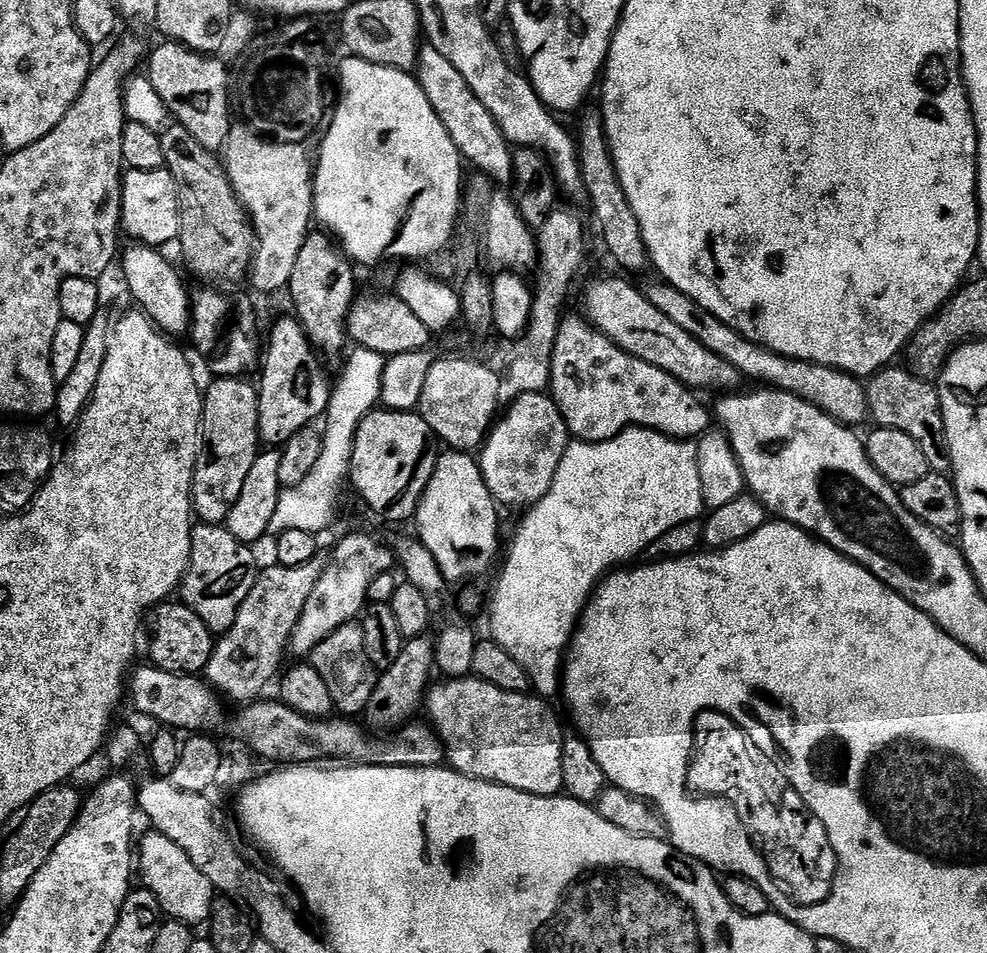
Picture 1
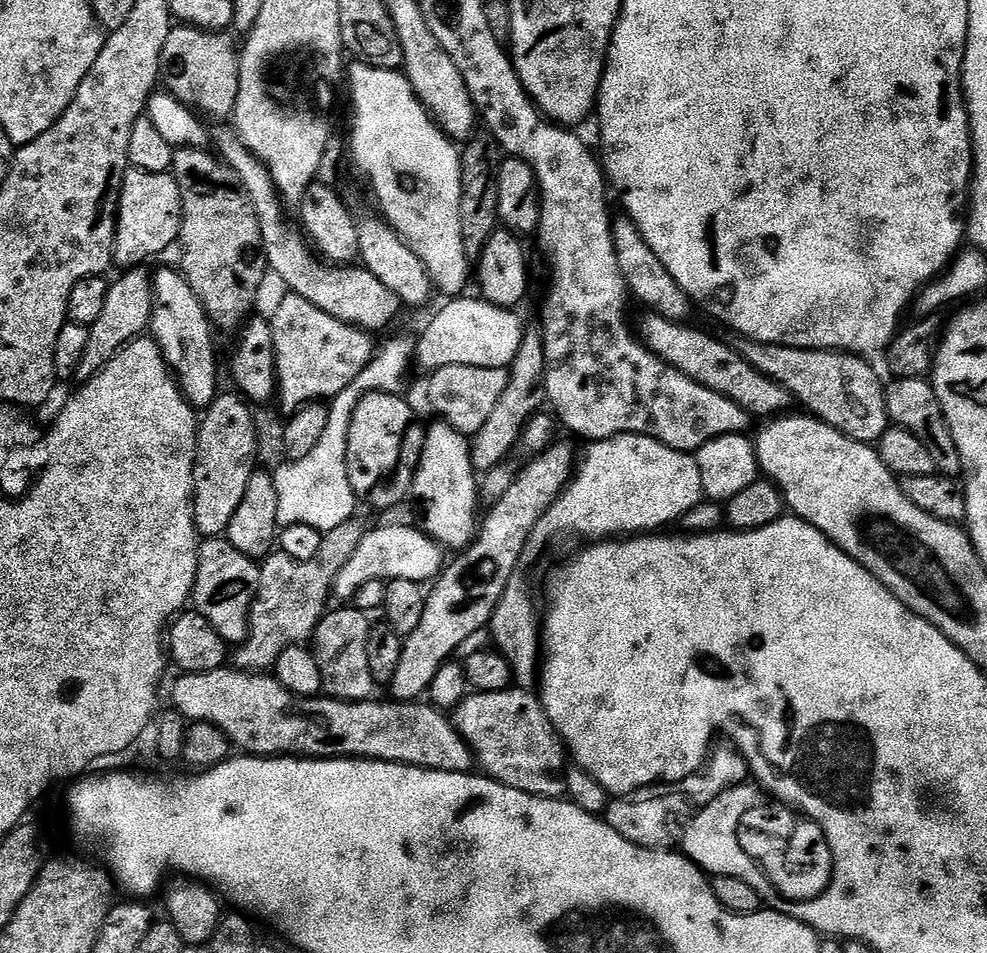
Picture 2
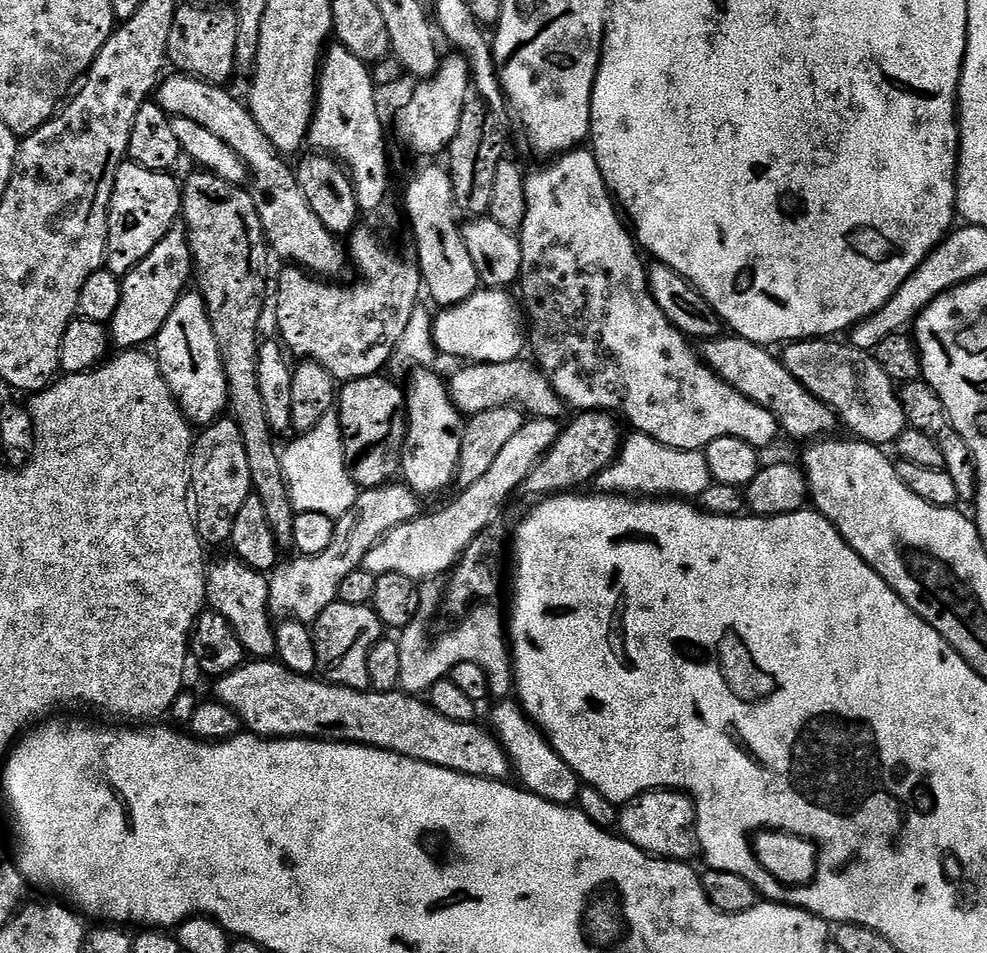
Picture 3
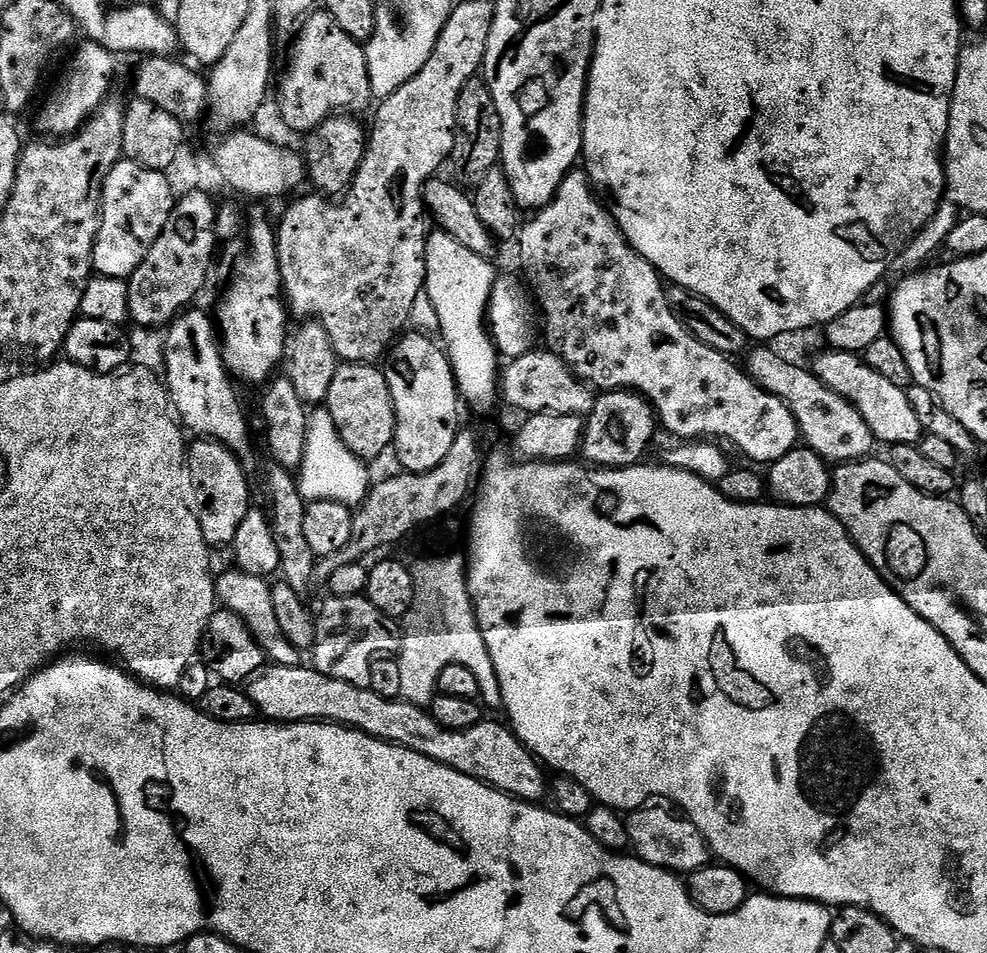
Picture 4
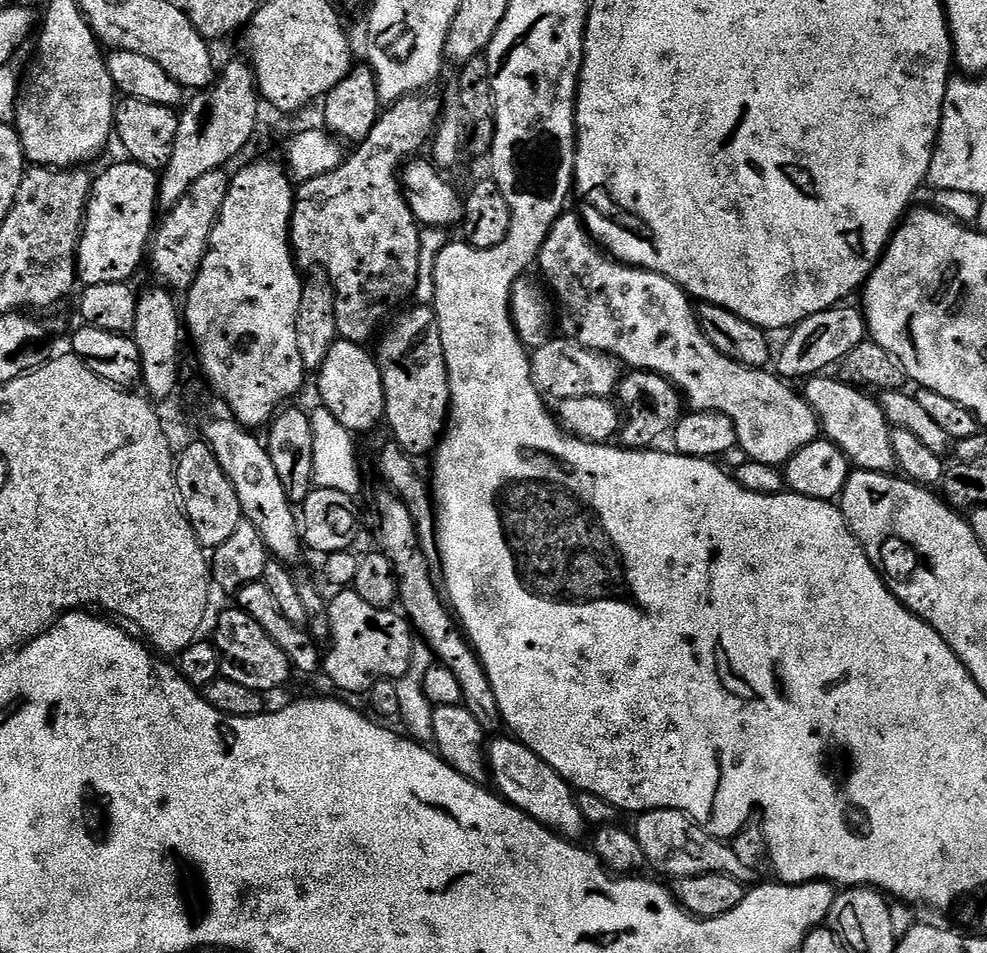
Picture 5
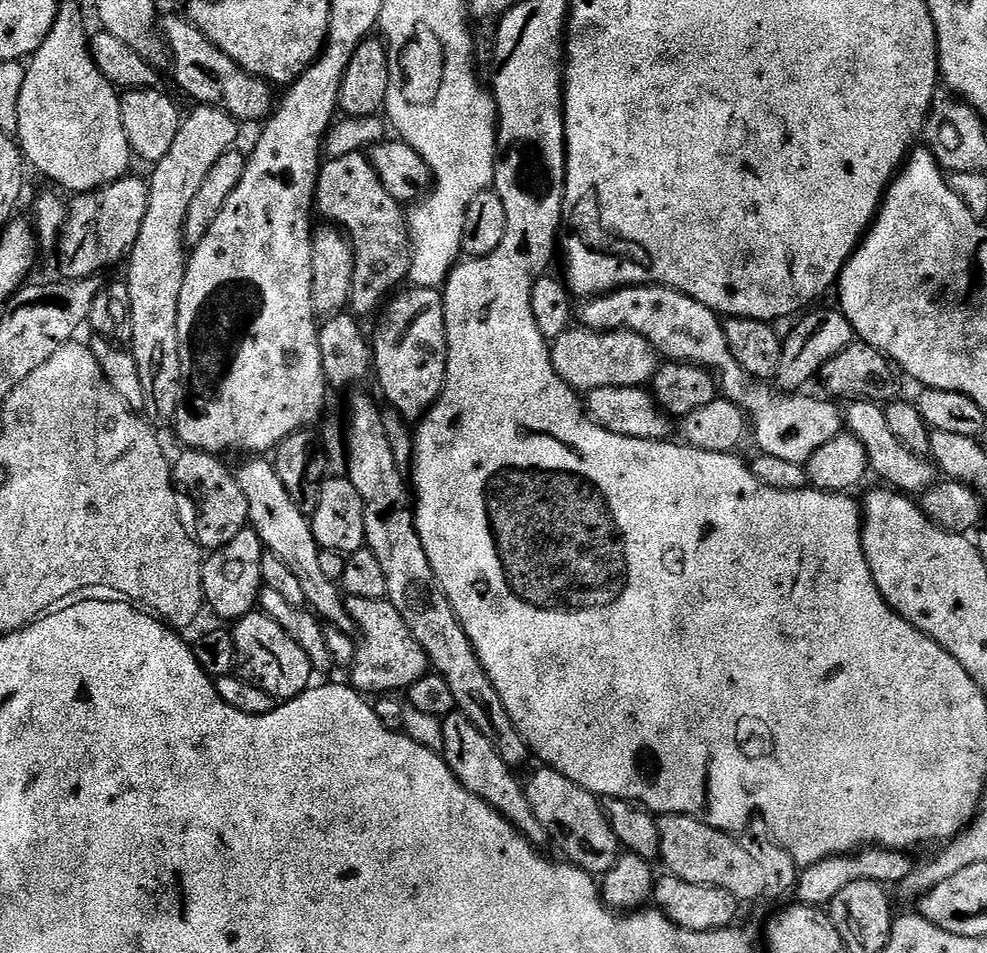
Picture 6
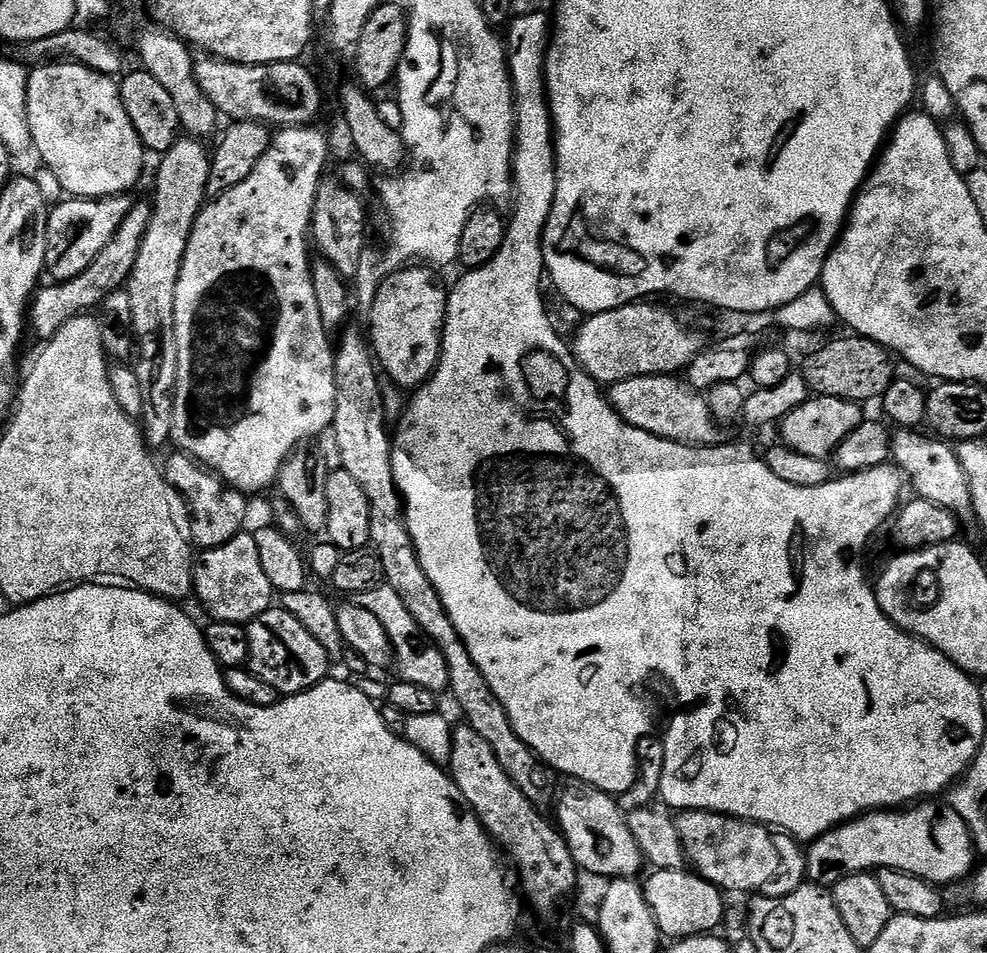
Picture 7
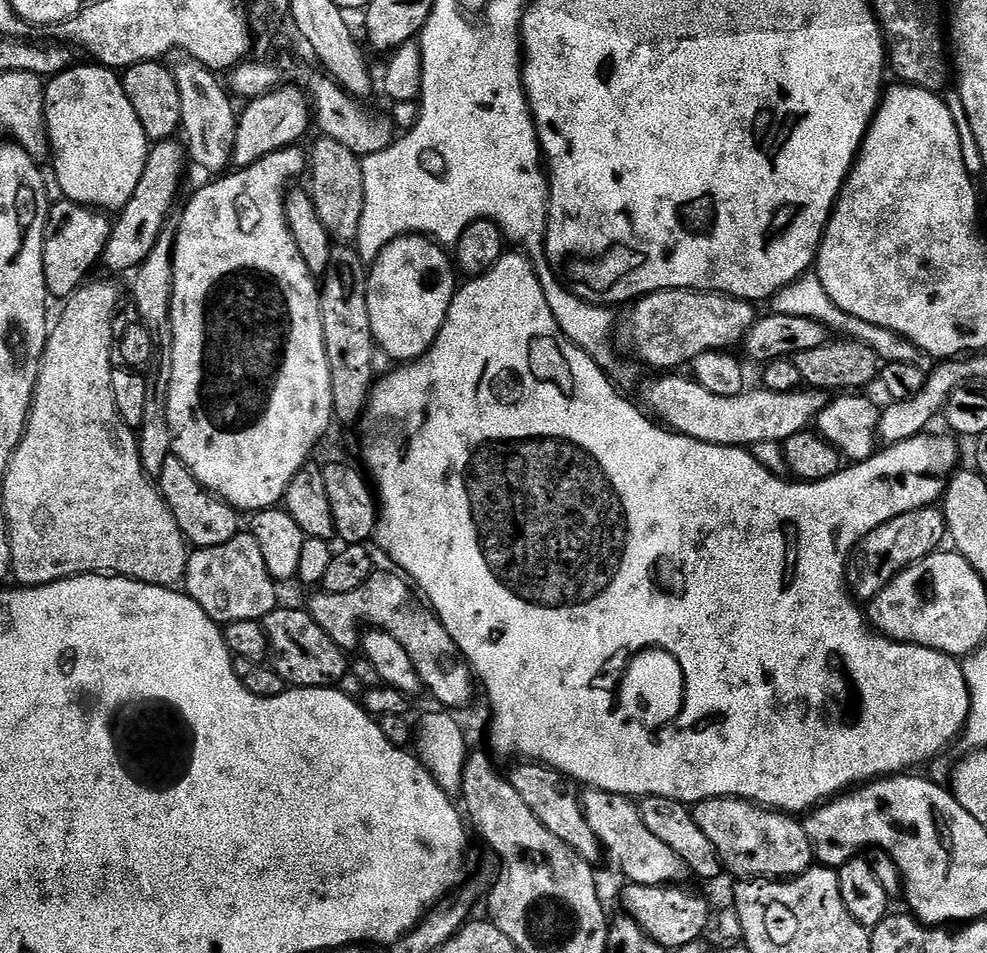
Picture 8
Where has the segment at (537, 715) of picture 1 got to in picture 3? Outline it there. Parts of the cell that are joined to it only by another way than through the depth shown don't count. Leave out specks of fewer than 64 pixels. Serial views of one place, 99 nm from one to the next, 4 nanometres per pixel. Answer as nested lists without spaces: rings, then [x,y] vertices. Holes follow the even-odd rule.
[[[512,702],[497,703],[497,708],[492,712],[491,731],[497,740],[500,741],[500,747],[504,749],[508,756],[508,763],[511,771],[520,775],[519,783],[523,785],[527,791],[533,792],[536,796],[542,797],[543,800],[549,800],[551,804],[562,804],[572,806],[577,803],[582,787],[582,781],[576,775],[574,770],[570,770],[570,766],[566,766],[566,762],[562,762],[562,758],[554,751],[548,742],[548,737],[540,731],[540,727],[532,721],[528,713],[520,707],[519,703]]]

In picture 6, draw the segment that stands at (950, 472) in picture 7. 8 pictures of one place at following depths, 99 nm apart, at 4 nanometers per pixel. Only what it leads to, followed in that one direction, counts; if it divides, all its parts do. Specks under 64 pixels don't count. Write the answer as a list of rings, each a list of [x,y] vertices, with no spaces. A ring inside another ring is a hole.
[[[853,399],[846,408],[846,428],[862,442],[868,455],[868,466],[873,473],[881,476],[885,485],[905,494],[919,494],[931,484],[937,483],[938,469],[931,459],[914,454],[894,438],[890,425],[886,423],[884,408],[874,400]]]

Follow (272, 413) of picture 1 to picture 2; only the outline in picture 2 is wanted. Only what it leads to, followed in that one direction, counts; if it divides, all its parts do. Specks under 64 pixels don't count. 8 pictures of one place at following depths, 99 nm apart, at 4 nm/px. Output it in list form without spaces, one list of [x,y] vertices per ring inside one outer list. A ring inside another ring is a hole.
[[[284,294],[276,313],[270,316],[278,405],[284,414],[296,412],[304,404],[328,402],[342,393],[372,360],[373,337],[362,328],[342,322],[314,306],[306,298]]]

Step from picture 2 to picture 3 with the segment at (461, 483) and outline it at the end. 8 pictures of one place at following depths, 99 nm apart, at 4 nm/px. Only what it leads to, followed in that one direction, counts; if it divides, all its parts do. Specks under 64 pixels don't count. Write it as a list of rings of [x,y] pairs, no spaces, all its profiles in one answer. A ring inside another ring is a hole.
[[[417,367],[406,383],[408,432],[400,454],[400,472],[403,483],[421,498],[436,496],[443,488],[453,487],[466,423],[465,417],[452,404],[445,377],[443,380],[437,372]]]

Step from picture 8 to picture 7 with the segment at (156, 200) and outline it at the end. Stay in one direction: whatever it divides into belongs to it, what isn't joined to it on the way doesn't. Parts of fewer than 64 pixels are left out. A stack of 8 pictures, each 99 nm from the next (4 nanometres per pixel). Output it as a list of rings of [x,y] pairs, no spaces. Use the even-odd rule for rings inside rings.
[[[133,203],[130,214],[126,214],[114,238],[106,242],[102,254],[98,254],[98,258],[94,258],[94,262],[90,262],[90,266],[86,266],[86,270],[82,270],[78,278],[49,283],[49,288],[41,287],[33,295],[26,312],[26,320],[30,325],[30,332],[33,332],[40,342],[51,340],[54,334],[58,334],[58,330],[62,330],[62,326],[66,326],[66,322],[70,322],[70,318],[99,309],[111,292],[117,292],[119,288],[127,285],[134,270],[134,262],[138,262],[138,250],[142,246],[142,238],[146,234],[151,213],[151,203]]]

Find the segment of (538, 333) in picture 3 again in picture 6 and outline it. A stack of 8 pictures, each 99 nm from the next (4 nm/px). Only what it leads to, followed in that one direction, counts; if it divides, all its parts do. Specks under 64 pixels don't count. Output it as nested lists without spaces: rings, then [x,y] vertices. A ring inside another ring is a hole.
[[[629,286],[585,299],[583,304],[584,309],[580,312],[581,318],[584,319],[581,320],[583,327],[593,328],[596,331],[611,331],[617,328],[636,331],[652,343],[652,347],[661,357],[672,362],[686,360],[693,364],[701,364],[714,373],[722,396],[736,404],[750,421],[750,432],[751,435],[752,432],[756,435],[757,449],[760,452],[774,454],[776,458],[806,462],[814,454],[814,450],[818,450],[818,446],[830,442],[830,438],[834,438],[845,427],[845,417],[841,409],[839,412],[832,405],[835,403],[831,399],[815,400],[812,396],[804,396],[808,394],[785,394],[771,383],[753,380],[750,374],[746,374],[746,370],[742,370],[742,366],[738,366],[734,354],[730,354],[721,317],[684,292],[663,286]]]

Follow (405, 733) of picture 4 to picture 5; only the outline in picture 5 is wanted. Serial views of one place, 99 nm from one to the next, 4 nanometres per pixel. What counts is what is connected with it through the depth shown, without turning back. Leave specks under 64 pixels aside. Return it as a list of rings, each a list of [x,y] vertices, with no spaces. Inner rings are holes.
[[[508,734],[496,739],[500,738],[501,740],[496,740],[493,744],[491,741],[486,748],[490,780],[491,783],[496,783],[495,791],[539,824],[545,824],[550,831],[557,832],[566,840],[579,841],[579,836],[583,834],[584,828],[586,829],[586,821],[572,785],[567,784],[550,765],[542,762],[538,754],[534,754],[519,740]]]

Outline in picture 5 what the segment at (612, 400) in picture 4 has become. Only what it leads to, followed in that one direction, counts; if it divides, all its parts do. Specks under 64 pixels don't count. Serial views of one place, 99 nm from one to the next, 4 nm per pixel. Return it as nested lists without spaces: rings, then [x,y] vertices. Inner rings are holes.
[[[629,371],[621,375],[618,389],[618,407],[622,413],[622,423],[618,440],[626,448],[651,449],[659,436],[666,437],[673,431],[686,412],[686,401],[679,389],[662,374],[657,372]]]

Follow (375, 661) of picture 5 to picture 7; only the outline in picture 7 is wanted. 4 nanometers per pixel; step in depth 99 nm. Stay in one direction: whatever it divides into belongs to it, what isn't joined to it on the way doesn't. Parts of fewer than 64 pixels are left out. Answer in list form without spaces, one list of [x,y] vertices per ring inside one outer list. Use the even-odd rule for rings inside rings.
[[[379,584],[374,590],[363,592],[354,597],[354,603],[370,610],[378,622],[382,622],[382,630],[392,643],[392,654],[395,667],[400,667],[399,675],[406,682],[414,682],[414,686],[426,686],[426,690],[437,694],[443,693],[448,687],[448,667],[446,658],[442,658],[442,650],[432,644],[432,639],[426,635],[410,618],[410,610],[406,610],[406,602],[398,596],[398,590],[394,590],[387,584]]]

